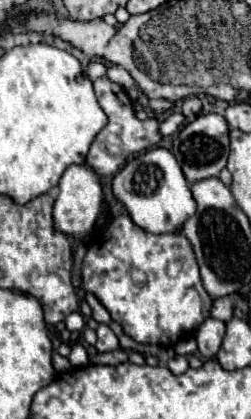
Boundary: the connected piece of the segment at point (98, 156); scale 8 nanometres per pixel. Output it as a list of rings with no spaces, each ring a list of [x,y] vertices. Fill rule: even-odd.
[[[100,77],[94,81],[94,91],[98,97],[100,107],[104,109],[104,113],[108,115],[108,125],[104,127],[104,131],[100,131],[100,135],[96,137],[96,141],[92,143],[88,155],[86,155],[86,163],[98,173],[98,175],[114,175],[128,159],[130,153],[138,153],[144,149],[150,149],[152,145],[156,145],[162,137],[158,133],[158,125],[160,121],[156,117],[140,121],[134,115],[134,107],[132,101],[126,95],[126,103],[120,99],[122,87],[118,87],[116,83],[112,83],[108,77]]]

